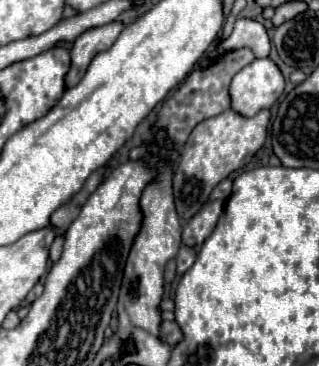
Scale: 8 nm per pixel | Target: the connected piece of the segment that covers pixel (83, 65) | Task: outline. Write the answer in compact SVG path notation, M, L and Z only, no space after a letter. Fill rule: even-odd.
M112 21L108 25L100 25L96 29L84 31L74 41L74 47L72 47L72 69L66 75L66 87L68 89L74 87L84 77L84 73L86 73L90 61L94 59L94 55L100 53L100 51L106 51L116 41L116 37L120 35L120 29L124 29L124 23Z

